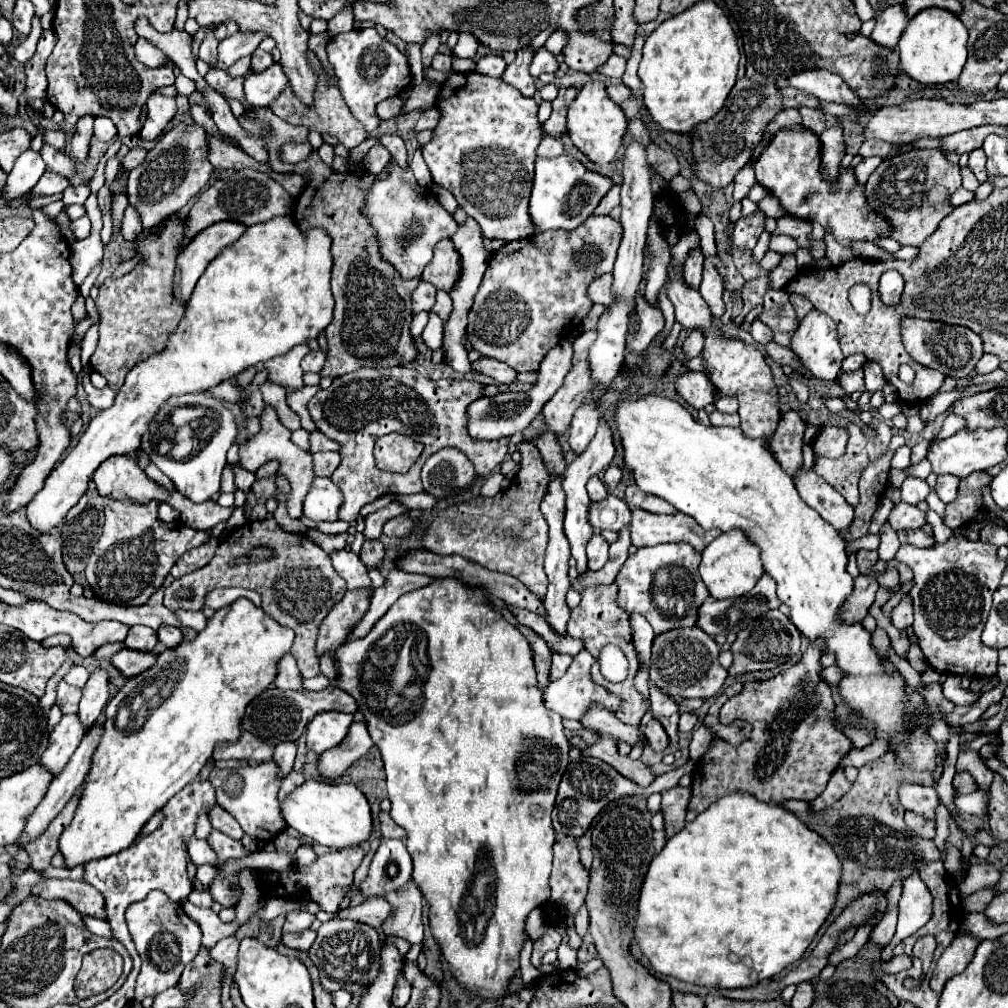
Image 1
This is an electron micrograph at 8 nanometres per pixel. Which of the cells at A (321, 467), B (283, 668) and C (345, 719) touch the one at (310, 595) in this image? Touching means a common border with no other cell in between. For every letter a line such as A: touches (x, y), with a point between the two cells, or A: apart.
A: apart
B: touches (296, 665)
C: apart

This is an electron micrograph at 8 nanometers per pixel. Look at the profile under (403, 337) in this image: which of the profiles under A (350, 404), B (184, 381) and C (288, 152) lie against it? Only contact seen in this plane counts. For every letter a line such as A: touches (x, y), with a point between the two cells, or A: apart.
A: touches (369, 367)
B: touches (332, 262)
C: touches (288, 161)

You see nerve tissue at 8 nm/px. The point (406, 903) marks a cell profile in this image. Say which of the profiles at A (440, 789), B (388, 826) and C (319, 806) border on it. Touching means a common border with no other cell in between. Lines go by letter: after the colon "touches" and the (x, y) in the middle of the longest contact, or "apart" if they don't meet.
A: touches (418, 887)
B: apart
C: apart

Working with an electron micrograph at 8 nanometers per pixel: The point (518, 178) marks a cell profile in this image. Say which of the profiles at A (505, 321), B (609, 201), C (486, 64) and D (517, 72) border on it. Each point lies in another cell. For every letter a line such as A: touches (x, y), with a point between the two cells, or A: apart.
A: touches (521, 238)
B: apart
C: touches (487, 74)
D: touches (516, 88)

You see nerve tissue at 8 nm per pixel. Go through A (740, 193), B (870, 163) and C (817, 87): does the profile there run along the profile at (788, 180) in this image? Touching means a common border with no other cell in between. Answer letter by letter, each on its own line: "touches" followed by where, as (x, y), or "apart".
A: touches (755, 173)
B: touches (855, 181)
C: apart

